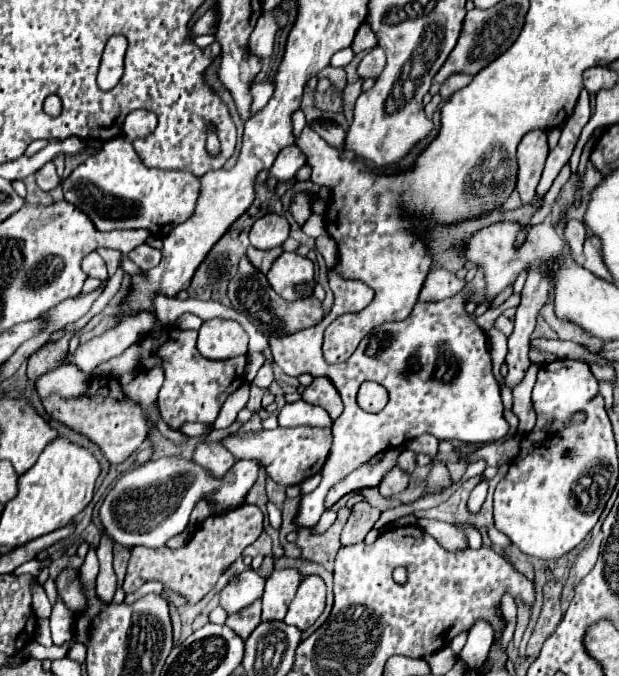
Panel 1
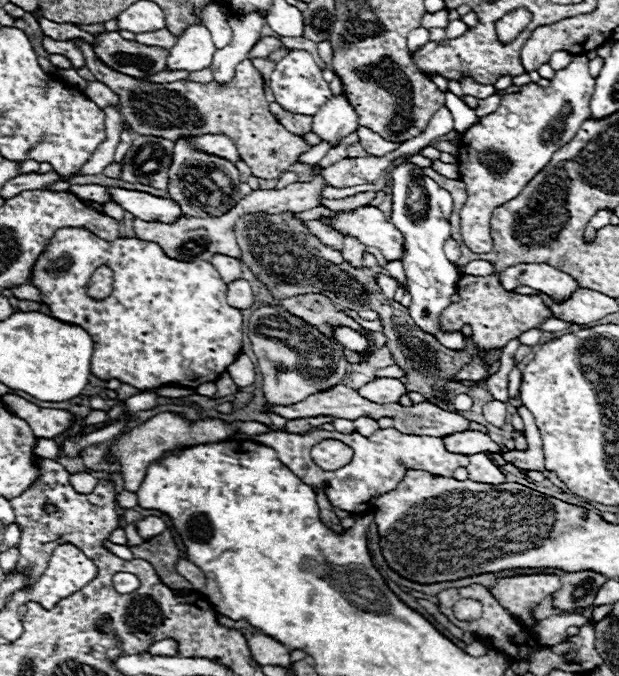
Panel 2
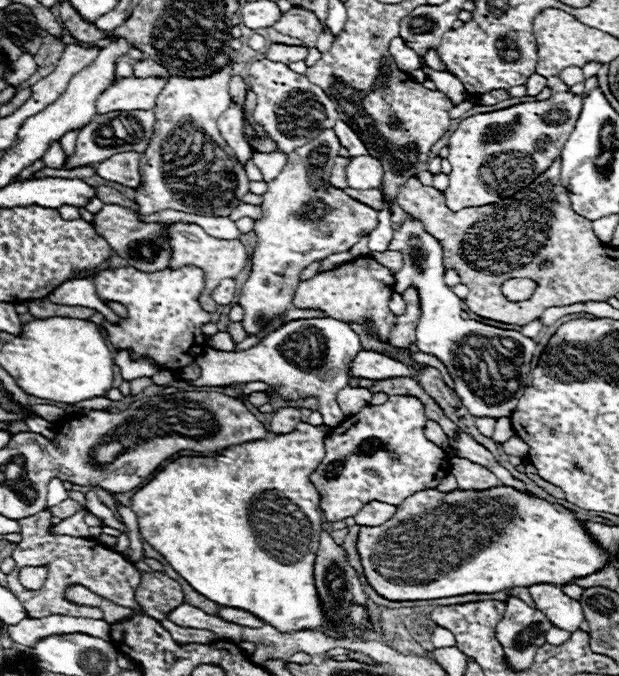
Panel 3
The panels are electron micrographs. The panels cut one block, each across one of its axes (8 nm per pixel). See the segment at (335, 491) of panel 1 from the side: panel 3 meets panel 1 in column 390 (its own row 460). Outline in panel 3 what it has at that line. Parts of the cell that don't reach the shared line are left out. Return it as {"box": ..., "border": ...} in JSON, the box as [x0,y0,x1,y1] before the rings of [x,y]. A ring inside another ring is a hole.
{"box":[450,456,500,490],"border":[[[458,456],[450,458],[450,474],[456,478],[458,490],[488,490],[500,486],[498,478],[490,470]]]}

